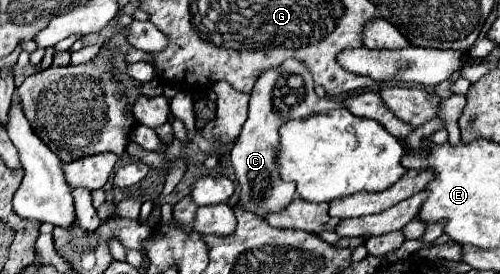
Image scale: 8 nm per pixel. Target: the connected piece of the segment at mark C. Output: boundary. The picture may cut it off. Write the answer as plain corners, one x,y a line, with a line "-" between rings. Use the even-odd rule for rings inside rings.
288,58
278,68
272,68
272,70
266,70
264,74
260,74
260,78
256,80
256,86
252,88
250,94
252,94
252,98
250,98
248,120
242,128
240,138
236,140
236,146
230,150
230,156
232,156
232,166
236,172
236,178
240,182
240,206
244,210
256,212
262,218
268,212
282,210
296,196
296,184
282,182
282,178
278,176
278,168
276,168
276,146
280,140
278,128
290,118
312,116
318,112
338,109
340,104
332,98
318,98
316,96
312,74
310,74
308,66
304,66
304,62
300,62
296,58
-
290,74
302,76
302,80
304,80
304,86
300,88
298,102
294,106
286,106
278,96
278,80
288,78

